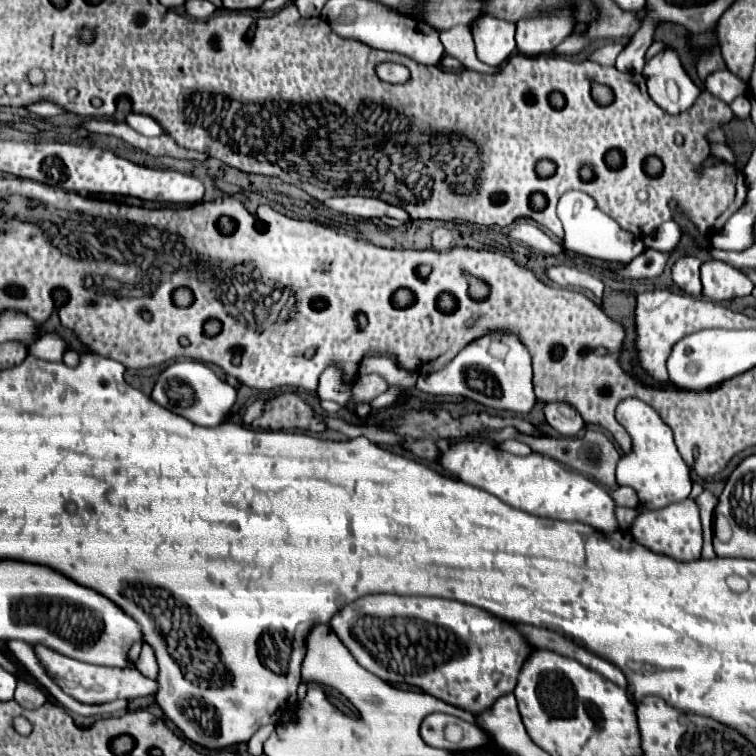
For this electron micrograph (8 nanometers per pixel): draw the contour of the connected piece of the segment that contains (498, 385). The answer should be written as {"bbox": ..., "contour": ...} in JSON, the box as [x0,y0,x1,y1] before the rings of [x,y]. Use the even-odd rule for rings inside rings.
{"bbox":[417,331,535,413],"contour":[[[491,331],[471,341],[463,351],[457,353],[441,371],[421,373],[417,389],[431,395],[461,395],[481,405],[495,409],[507,409],[515,413],[529,413],[535,405],[535,393],[531,385],[531,355],[529,349],[509,331]]]}

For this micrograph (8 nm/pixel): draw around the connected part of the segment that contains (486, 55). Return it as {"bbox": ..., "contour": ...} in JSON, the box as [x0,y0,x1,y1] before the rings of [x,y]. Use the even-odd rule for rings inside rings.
{"bbox":[471,17,515,67],"contour":[[[479,17],[471,27],[479,61],[499,67],[515,53],[515,25],[509,21]]]}

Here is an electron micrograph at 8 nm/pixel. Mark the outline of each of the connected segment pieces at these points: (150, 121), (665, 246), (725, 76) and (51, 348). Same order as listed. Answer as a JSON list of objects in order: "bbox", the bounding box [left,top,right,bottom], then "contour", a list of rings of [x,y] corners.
[{"bbox":[125,113,163,137],"contour":[[[129,113],[125,121],[127,121],[127,125],[131,125],[135,131],[139,131],[139,133],[143,133],[143,135],[147,135],[147,137],[155,137],[155,135],[161,135],[161,133],[163,133],[161,125],[159,125],[153,117],[149,117],[149,115]]]},{"bbox":[647,221,681,251],"contour":[[[667,221],[659,227],[659,231],[655,231],[655,235],[649,237],[651,243],[647,243],[649,247],[657,249],[657,251],[671,251],[681,239],[681,229],[675,221]]]},{"bbox":[707,68,747,104],"contour":[[[725,68],[707,77],[707,91],[717,99],[730,104],[735,98],[747,92],[747,86]]]},{"bbox":[29,333,67,361],"contour":[[[49,333],[29,345],[29,355],[37,355],[45,361],[61,361],[65,349],[67,349],[67,343],[59,335]]]}]

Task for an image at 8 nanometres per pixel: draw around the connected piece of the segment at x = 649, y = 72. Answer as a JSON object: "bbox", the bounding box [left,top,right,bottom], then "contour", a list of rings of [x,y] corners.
{"bbox":[642,48,701,115],"contour":[[[669,48],[646,62],[642,75],[651,99],[671,115],[677,115],[691,107],[701,93],[681,67],[677,53]]]}

